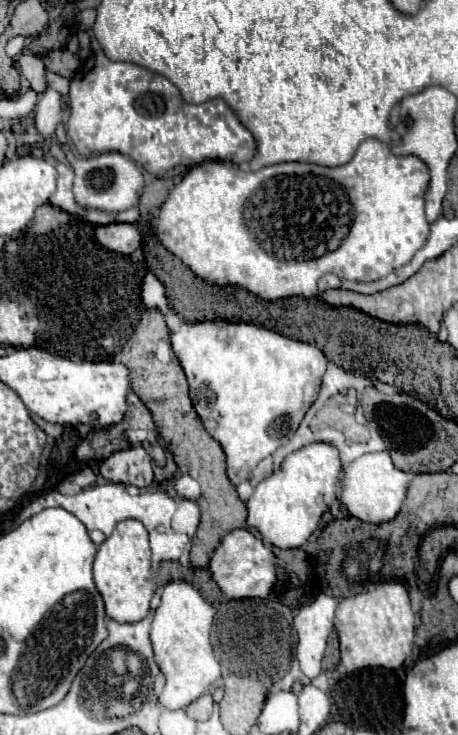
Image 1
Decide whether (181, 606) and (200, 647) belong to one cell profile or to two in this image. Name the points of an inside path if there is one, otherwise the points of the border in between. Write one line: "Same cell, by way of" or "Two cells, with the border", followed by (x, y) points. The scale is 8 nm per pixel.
Same cell, by way of (189, 627)

